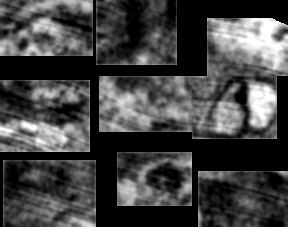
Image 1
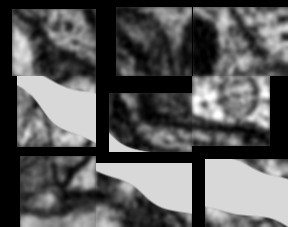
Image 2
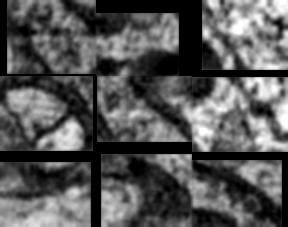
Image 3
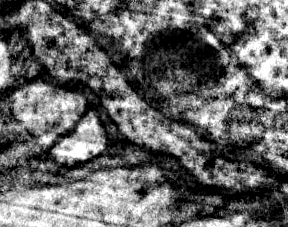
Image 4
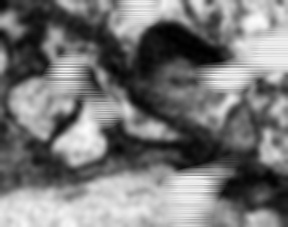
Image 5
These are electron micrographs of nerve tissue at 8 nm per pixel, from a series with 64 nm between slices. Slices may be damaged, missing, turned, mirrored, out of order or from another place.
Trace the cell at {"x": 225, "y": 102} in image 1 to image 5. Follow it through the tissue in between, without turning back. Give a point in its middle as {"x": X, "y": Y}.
{"x": 37, "y": 102}

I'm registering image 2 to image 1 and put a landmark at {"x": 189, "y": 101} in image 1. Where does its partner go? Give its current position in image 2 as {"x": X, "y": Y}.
{"x": 247, "y": 55}

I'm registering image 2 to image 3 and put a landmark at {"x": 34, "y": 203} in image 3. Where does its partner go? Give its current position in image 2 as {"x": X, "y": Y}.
{"x": 72, "y": 211}

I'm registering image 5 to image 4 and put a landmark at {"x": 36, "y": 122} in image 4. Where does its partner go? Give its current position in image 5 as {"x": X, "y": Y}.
{"x": 36, "y": 119}

